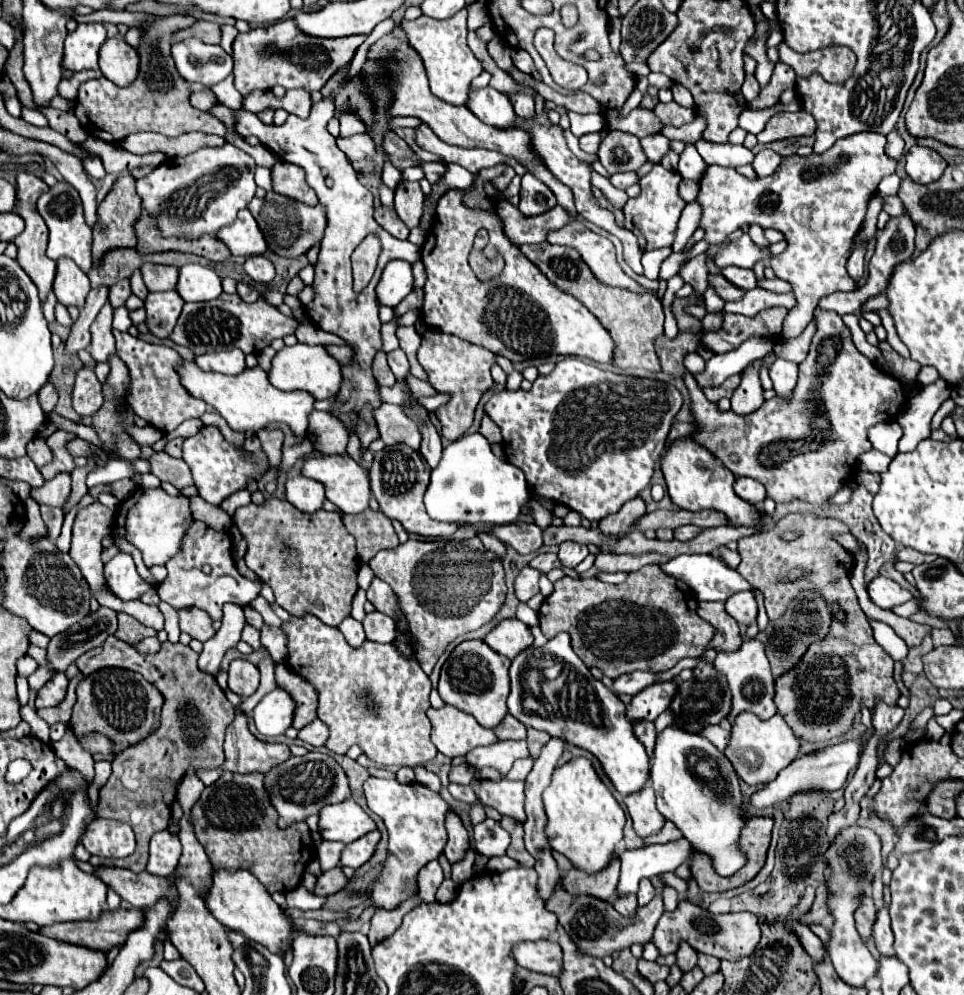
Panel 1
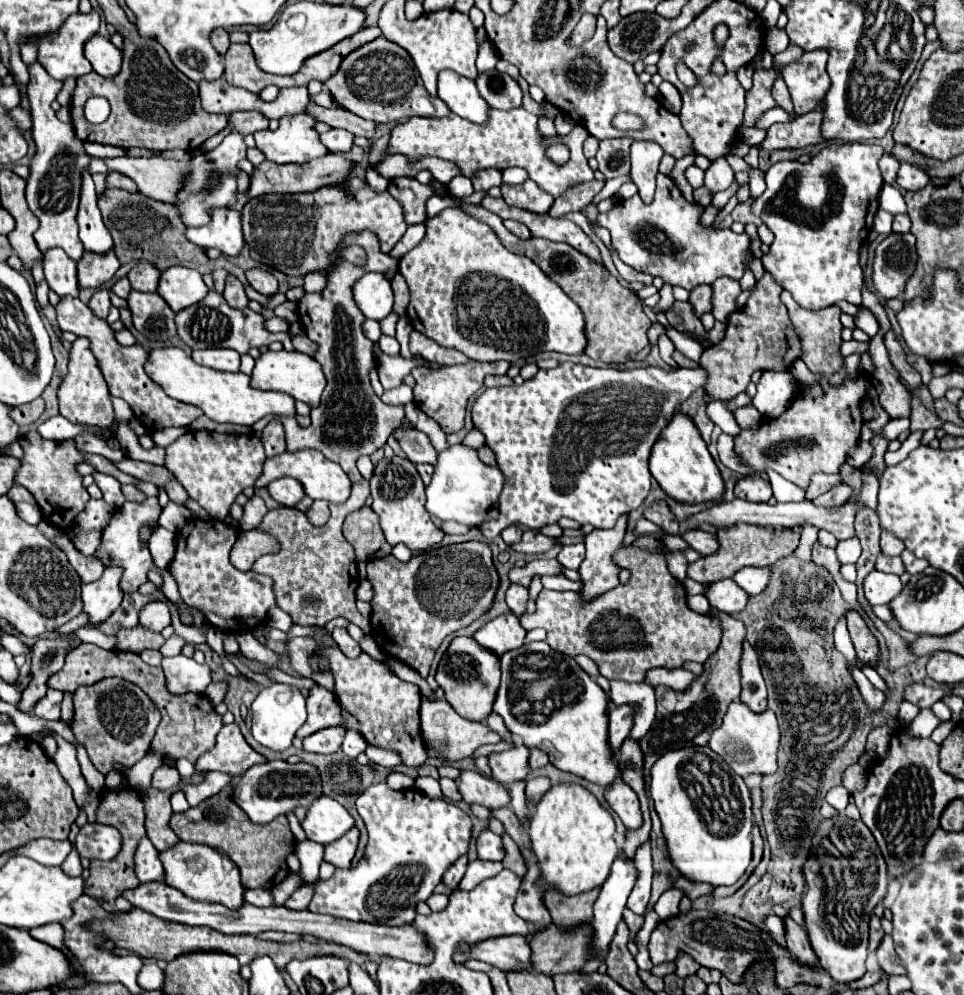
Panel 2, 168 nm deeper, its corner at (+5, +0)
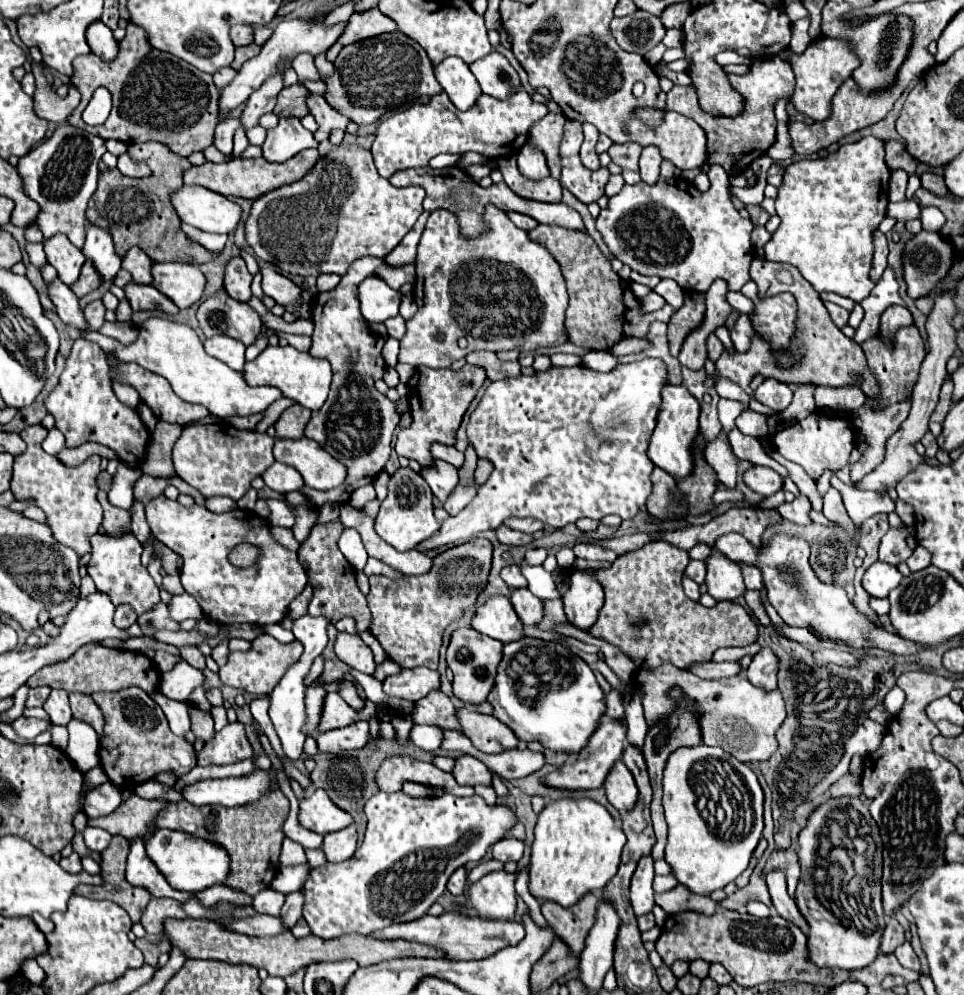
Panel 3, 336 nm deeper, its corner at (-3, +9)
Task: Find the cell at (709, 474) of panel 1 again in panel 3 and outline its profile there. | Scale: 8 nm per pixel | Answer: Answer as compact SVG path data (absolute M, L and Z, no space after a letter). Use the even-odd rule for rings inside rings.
M665 386L663 390L663 402L661 402L661 412L657 416L657 426L655 432L651 436L651 444L649 444L649 458L651 462L665 470L667 474L671 474L673 478L687 478L689 474L693 474L693 442L697 440L697 434L701 434L699 430L699 402L683 388L683 386Z

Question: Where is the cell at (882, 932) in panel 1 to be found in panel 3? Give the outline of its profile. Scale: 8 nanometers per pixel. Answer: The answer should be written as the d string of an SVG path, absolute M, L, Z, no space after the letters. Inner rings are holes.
M907 940L907 942L903 942L901 946L897 946L897 950L893 952L895 956L897 956L897 960L899 960L899 964L901 966L905 966L905 968L909 968L909 970L921 970L921 962L919 962L919 956L915 954L915 950L913 950L913 946L911 946L911 942Z

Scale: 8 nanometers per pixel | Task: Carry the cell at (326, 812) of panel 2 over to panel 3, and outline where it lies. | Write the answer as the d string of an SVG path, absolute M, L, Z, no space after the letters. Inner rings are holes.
M315 790L311 796L305 796L299 806L301 826L317 834L337 832L353 824L353 816L345 814L345 810L341 810L339 806L333 806L333 800L329 798L329 794L325 794L325 790Z

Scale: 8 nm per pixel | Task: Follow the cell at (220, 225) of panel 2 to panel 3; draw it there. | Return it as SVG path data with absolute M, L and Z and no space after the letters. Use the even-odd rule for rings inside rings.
M183 186L171 194L171 202L185 224L203 232L229 234L241 222L241 206L201 186Z

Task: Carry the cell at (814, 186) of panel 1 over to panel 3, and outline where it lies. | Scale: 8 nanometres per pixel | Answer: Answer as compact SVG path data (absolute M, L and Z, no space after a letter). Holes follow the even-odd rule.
M875 136L843 144L825 158L805 158L789 164L775 198L781 224L765 244L765 258L799 268L819 294L837 292L855 302L867 298L875 286L869 280L871 240L889 204L889 174L885 142Z

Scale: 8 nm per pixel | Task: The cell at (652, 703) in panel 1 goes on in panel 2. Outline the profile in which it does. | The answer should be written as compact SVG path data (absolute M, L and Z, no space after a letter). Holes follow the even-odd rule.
M621 705L609 707L609 729L607 729L607 741L609 741L609 749L611 753L617 753L621 743L627 739L629 731L633 725L633 715L631 715L631 707L629 705Z

